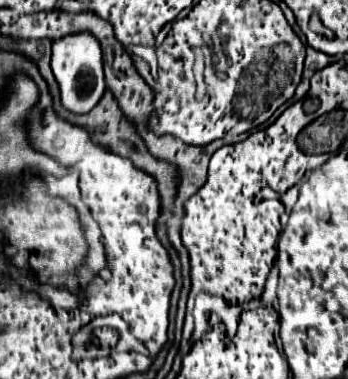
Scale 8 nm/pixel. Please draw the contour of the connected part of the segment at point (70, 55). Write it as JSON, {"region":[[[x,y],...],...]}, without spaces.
{"region":[[[72,34],[52,42],[52,70],[60,84],[62,104],[70,112],[86,114],[96,106],[106,90],[104,82],[104,64],[102,64],[102,48],[94,34]]]}

